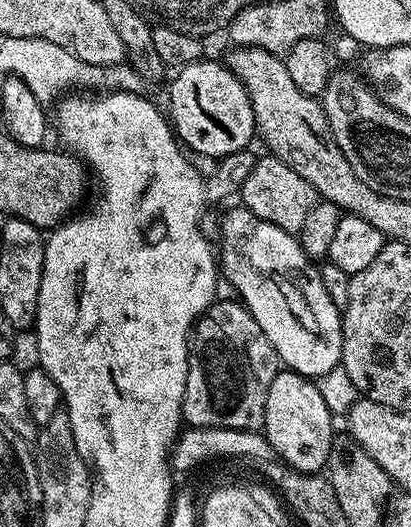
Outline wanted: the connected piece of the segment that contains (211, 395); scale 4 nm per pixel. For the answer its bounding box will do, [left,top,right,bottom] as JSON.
[186,301,281,420]

